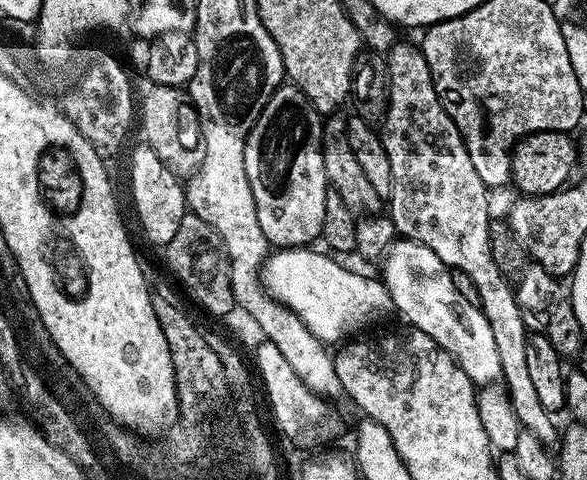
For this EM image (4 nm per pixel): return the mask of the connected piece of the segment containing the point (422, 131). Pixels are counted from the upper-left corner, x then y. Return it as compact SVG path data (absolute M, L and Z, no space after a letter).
M405 41L395 43L388 52L388 70L390 73L390 104L386 107L384 124L384 142L388 161L392 169L393 187L388 196L388 214L394 222L395 232L401 238L415 239L422 243L447 267L468 273L476 285L478 294L477 306L482 308L488 326L492 328L492 338L496 341L496 353L500 353L500 369L506 391L510 395L510 404L516 413L519 424L525 430L539 437L557 436L560 427L554 424L555 416L544 405L540 405L540 396L536 394L536 385L528 374L528 349L526 340L528 328L526 318L518 304L518 296L511 280L496 269L496 261L492 261L492 249L488 245L488 229L492 212L486 200L488 188L480 181L480 173L472 165L472 157L468 157L468 149L462 140L462 134L456 129L452 117L446 111L446 104L436 93L436 85L432 73L428 69L428 61L424 57L421 46Z

